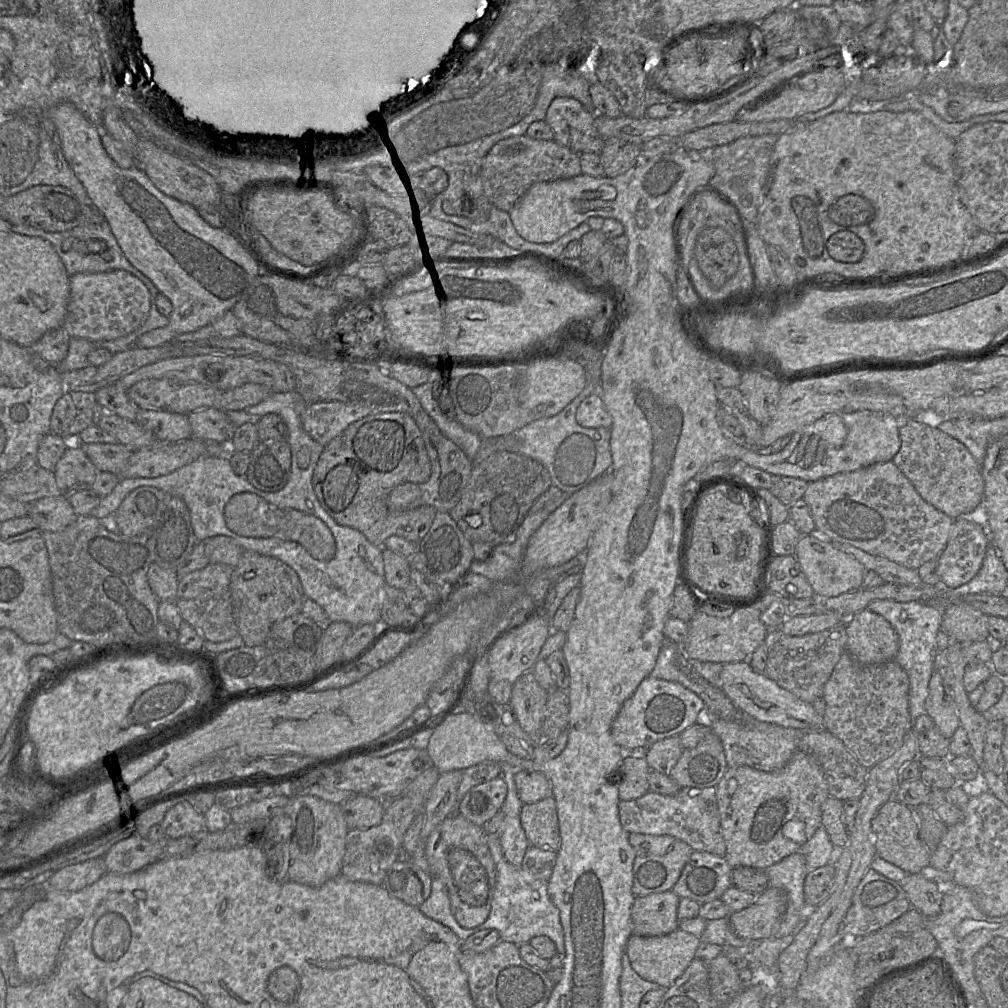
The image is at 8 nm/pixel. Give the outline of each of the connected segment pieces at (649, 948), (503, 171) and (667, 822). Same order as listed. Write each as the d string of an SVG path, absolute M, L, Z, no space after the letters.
M677 929L662 936L644 937L632 934L627 942L627 953L632 968L647 981L657 983L662 988L669 988L684 973L700 945L700 938Z
M527 135L497 142L482 158L482 182L488 200L498 209L509 212L516 201L537 182L554 181L580 175L579 154L555 140L538 140Z
M681 787L672 795L648 791L643 796L620 801L619 819L623 829L631 833L668 835L686 842L693 850L723 856L726 844L722 835L720 815L716 801L716 787Z

